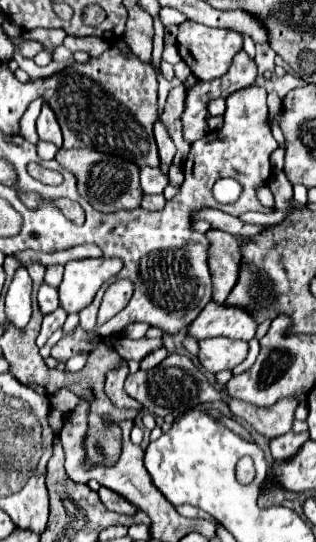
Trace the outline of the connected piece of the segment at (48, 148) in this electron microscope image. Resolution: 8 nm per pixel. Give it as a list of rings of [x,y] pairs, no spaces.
[[[38,140],[36,148],[38,148],[38,156],[40,156],[42,160],[52,160],[54,154],[56,154],[56,150],[58,150],[54,144],[50,144],[50,142],[42,142],[42,140]]]

